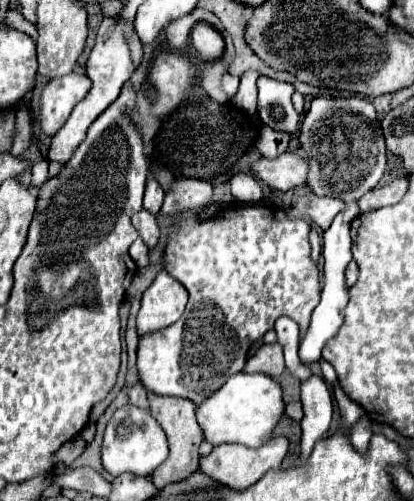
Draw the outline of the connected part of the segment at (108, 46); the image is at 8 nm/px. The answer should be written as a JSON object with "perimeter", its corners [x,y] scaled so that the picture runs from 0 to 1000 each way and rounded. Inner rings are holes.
{"perimeter":[[[251,36],[242,56],[237,56],[232,92],[222,96],[217,116],[213,116],[213,156],[222,160],[222,180],[174,220],[174,228],[169,228],[164,244],[155,248],[155,255],[126,275],[126,287],[121,287],[111,319],[121,319],[121,323],[130,319],[130,323],[150,323],[150,327],[159,327],[169,319],[179,299],[203,283],[213,251],[285,196],[285,188],[295,180],[295,168],[319,152],[319,144],[324,144],[324,128],[314,120],[309,84],[300,76],[300,48],[295,44],[275,44],[271,36]]]}

